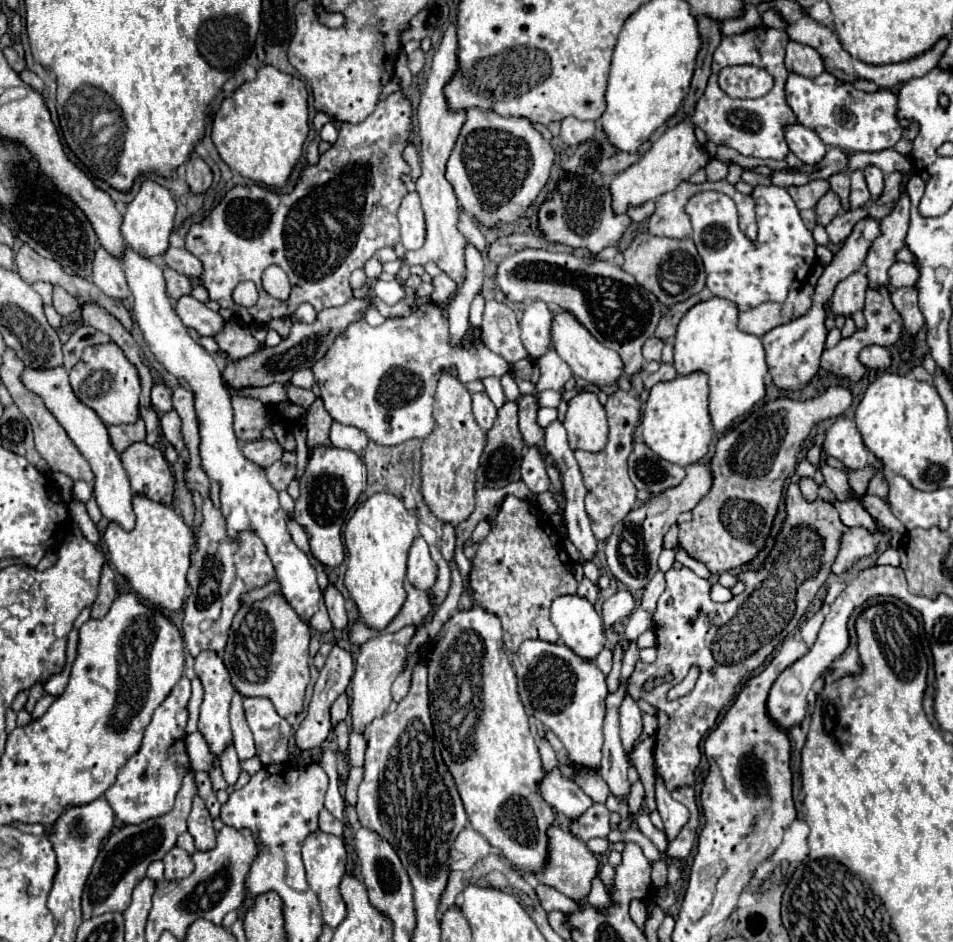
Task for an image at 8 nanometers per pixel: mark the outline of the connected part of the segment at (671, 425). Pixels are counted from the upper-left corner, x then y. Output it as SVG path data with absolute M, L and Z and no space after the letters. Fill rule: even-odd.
M691 372L689 376L677 376L669 382L659 382L649 390L641 420L641 438L663 460L689 466L701 460L713 438L713 424L707 410L707 376L705 372Z

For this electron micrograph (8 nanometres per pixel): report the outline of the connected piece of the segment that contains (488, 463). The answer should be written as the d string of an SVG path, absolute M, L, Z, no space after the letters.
M505 400L505 404L497 410L497 418L493 428L485 434L487 444L481 454L481 464L477 468L477 486L489 486L489 488L501 488L509 482L515 482L521 478L519 464L525 450L525 440L519 432L517 424L517 400Z

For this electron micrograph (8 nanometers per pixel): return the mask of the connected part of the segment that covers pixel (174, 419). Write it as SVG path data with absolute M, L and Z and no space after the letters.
M169 410L169 412L163 414L163 418L161 418L161 430L163 430L163 436L175 446L177 452L181 452L185 448L183 438L181 438L181 418L177 416L175 410Z

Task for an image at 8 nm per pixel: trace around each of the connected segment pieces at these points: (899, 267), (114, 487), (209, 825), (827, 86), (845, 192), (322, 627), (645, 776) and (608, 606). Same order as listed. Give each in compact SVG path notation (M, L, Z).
M895 262L889 268L889 284L893 288L901 288L901 286L913 286L917 282L917 268L913 264L905 264L905 262Z
M57 366L57 368L25 368L21 372L21 382L25 384L25 388L29 388L29 392L41 396L45 408L65 428L67 436L73 440L73 444L79 448L79 452L85 456L85 460L91 464L93 474L95 474L93 492L95 492L101 514L107 520L119 522L125 530L131 530L135 526L135 514L131 508L133 492L129 486L129 476L121 464L119 452L113 448L113 444L109 440L107 426L103 424L103 420L97 416L97 412L93 412L89 406L81 404L81 400L77 400L77 396L73 396L67 370L63 366Z
M201 796L193 798L193 808L187 818L187 830L195 838L197 850L211 850L215 848L215 828L211 814L205 806L205 800Z
M823 72L817 78L789 74L785 98L799 124L817 132L827 146L853 152L877 152L895 146L903 134L903 128L895 118L897 96L889 90L877 90L875 94L869 94L857 90L853 84L837 80L829 72Z
M837 172L837 176L829 178L831 190L841 198L845 210L849 210L849 172Z
M321 600L319 604L319 612L313 616L313 620L309 620L309 624L319 630L319 632L329 632L331 630L331 620L329 620L329 614L327 614L327 608L325 608L325 602Z
M648 737L643 741L633 744L633 748L627 752L627 758L631 762L631 766L637 770L643 786L645 786L645 804L651 810L655 810L655 792L653 792L653 784L655 784L654 772L654 752L655 737Z
M619 590L613 596L609 596L603 602L603 610L601 610L601 620L603 620L603 628L609 630L615 622L623 620L625 616L631 614L631 610L635 608L635 600L631 596L629 590Z

